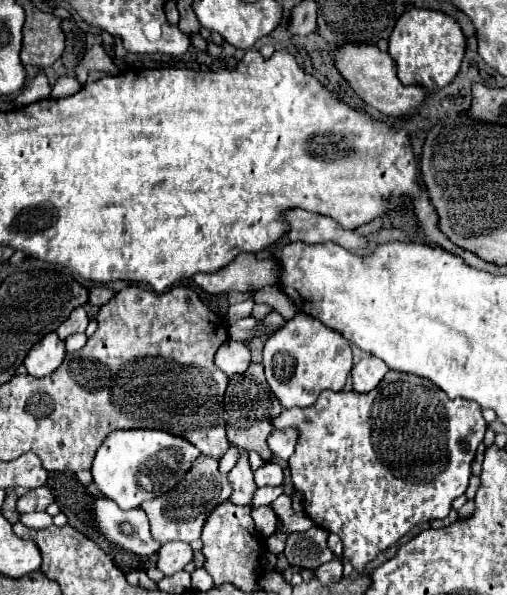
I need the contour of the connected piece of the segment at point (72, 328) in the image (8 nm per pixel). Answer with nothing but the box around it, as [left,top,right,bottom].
[56,307,88,339]

